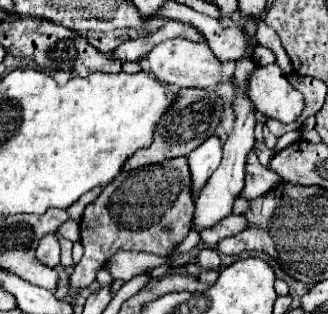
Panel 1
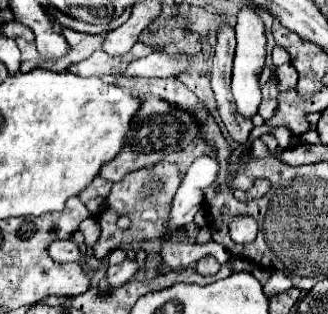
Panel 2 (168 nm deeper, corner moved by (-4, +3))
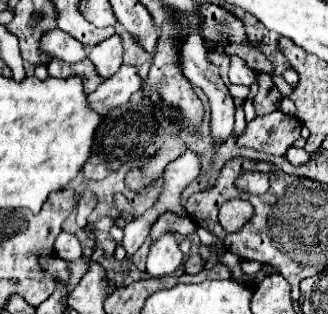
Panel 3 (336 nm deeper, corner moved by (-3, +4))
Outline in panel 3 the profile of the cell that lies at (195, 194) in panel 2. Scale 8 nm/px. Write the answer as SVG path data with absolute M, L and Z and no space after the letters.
M167 232L151 246L145 272L151 278L159 278L177 272L181 266L183 266L183 252L179 250L179 244L173 238L173 234Z

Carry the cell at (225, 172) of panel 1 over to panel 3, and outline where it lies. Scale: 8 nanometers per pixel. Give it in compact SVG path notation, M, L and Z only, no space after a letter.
M237 56L231 58L231 68L229 68L229 80L231 84L253 84L255 82L255 72L245 66L245 62Z

